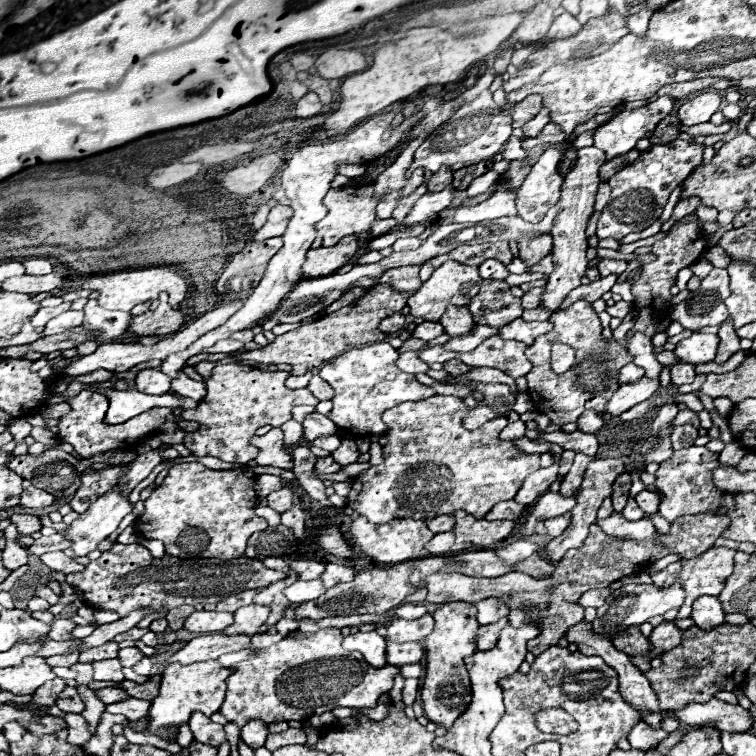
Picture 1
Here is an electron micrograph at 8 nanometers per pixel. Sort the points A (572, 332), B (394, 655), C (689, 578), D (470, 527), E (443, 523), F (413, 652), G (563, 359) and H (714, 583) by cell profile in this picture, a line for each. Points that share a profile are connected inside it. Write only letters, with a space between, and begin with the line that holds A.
A
B F
C H
D
E
G

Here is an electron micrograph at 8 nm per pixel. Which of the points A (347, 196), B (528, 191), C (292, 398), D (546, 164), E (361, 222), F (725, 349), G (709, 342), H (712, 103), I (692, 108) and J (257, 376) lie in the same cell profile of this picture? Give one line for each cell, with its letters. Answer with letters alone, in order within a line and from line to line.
A E
B D
C J
F
G
H I

